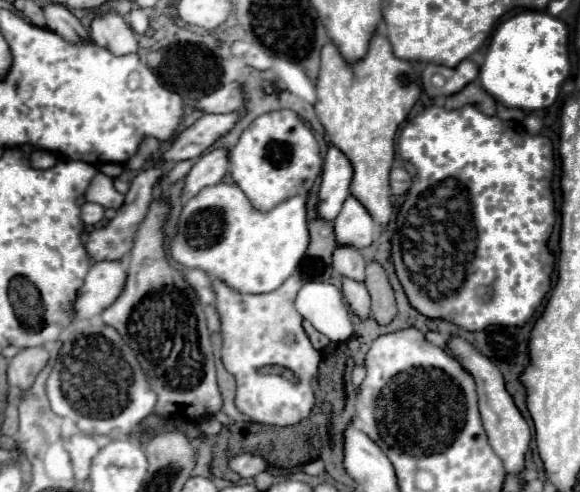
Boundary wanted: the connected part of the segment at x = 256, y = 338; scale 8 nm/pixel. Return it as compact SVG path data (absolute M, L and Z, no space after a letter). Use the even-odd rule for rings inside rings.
M299 275L289 277L279 289L261 295L243 295L229 289L221 281L213 281L213 291L217 297L215 309L221 319L221 359L235 377L235 405L237 409L257 423L275 425L295 425L305 419L315 403L311 389L311 379L321 363L321 353L313 349L307 333L303 331L303 317L295 309L295 295L303 281ZM279 365L289 369L295 379L285 379L281 375L259 375L259 367Z

